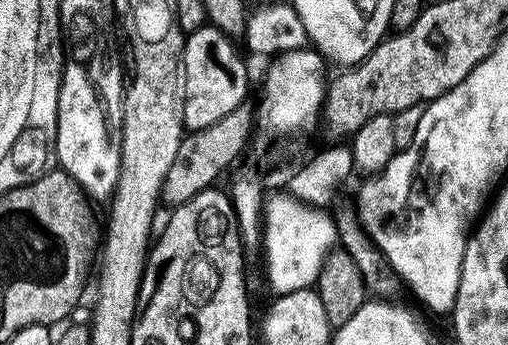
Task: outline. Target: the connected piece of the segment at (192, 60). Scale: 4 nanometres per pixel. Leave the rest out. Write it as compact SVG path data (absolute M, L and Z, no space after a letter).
M207 23L198 31L187 34L182 58L185 130L206 129L245 104L248 69L240 62L240 57L232 45L235 44L231 38Z

